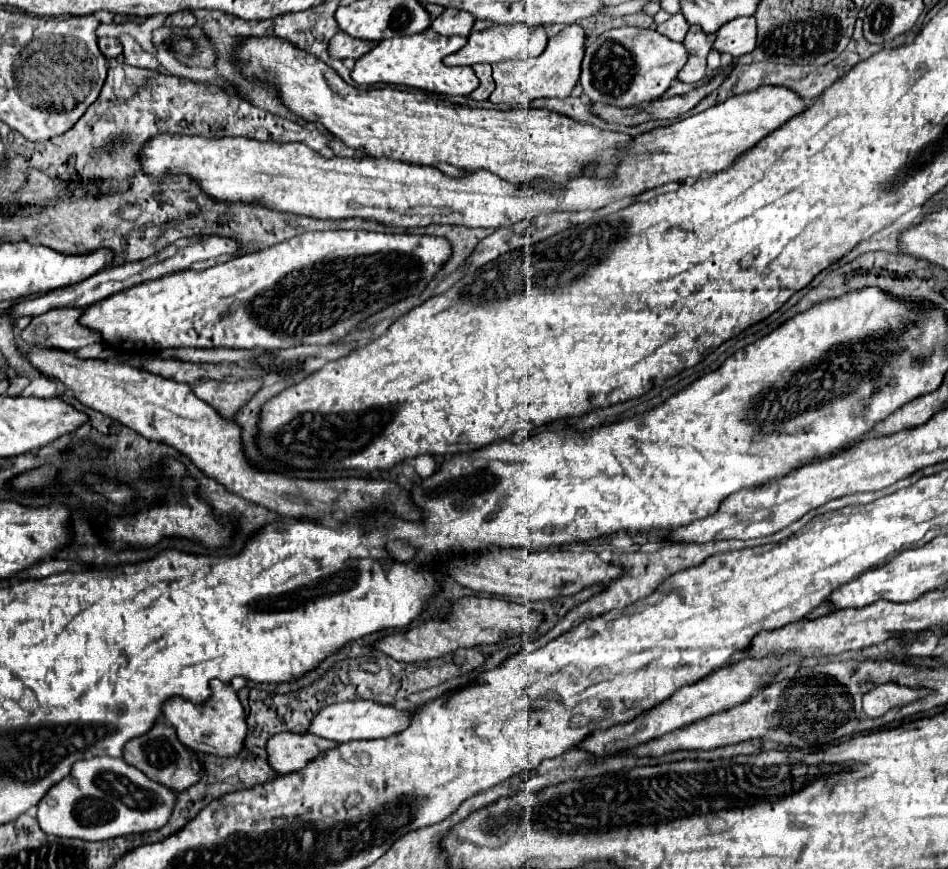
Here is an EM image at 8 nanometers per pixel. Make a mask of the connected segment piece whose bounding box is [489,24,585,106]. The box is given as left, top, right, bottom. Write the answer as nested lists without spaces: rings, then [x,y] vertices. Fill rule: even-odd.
[[[569,24],[559,34],[549,38],[549,44],[541,56],[493,64],[493,80],[497,88],[493,90],[489,100],[493,104],[527,106],[535,98],[567,98],[573,86],[579,82],[583,56],[585,56],[585,30],[579,24]]]

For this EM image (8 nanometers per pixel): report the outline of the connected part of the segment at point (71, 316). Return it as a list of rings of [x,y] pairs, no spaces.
[[[57,308],[35,316],[21,332],[21,338],[61,350],[79,350],[87,344],[101,344],[101,334],[79,324],[85,308]]]

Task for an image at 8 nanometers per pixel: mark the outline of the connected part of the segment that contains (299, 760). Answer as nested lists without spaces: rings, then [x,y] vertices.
[[[281,732],[267,742],[269,764],[279,774],[291,774],[291,772],[303,770],[309,762],[313,762],[315,758],[321,758],[327,750],[337,746],[339,744],[333,744],[333,740],[325,740],[309,732],[307,734]]]

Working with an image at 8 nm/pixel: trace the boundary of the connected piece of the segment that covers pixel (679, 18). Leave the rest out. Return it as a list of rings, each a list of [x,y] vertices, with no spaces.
[[[679,12],[673,14],[667,22],[663,22],[663,24],[657,26],[657,32],[659,32],[659,34],[663,34],[663,36],[675,40],[675,42],[683,42],[687,30],[689,30],[689,24],[687,24],[687,20],[683,18],[683,14],[679,14]]]

